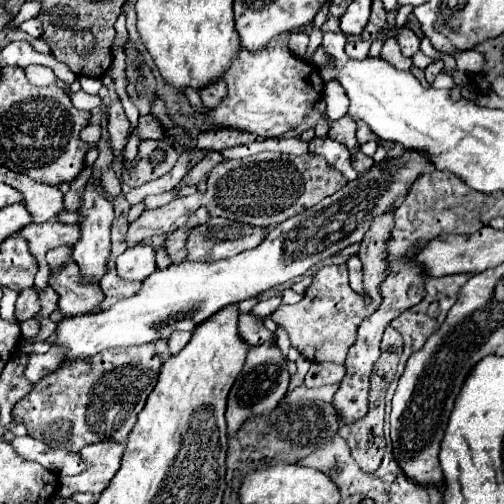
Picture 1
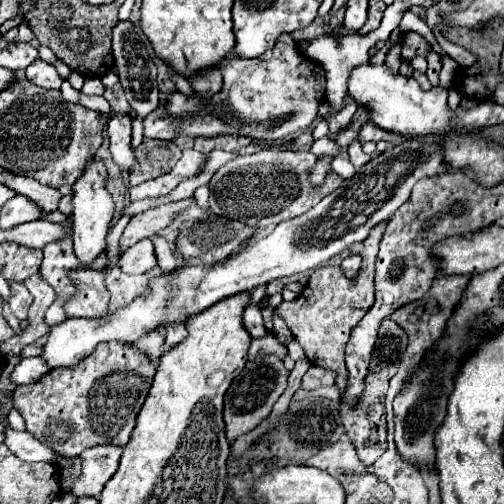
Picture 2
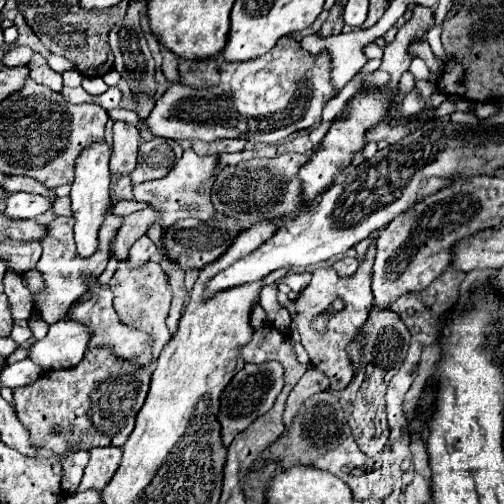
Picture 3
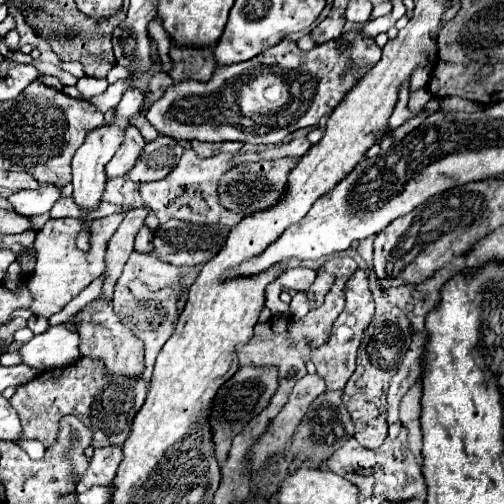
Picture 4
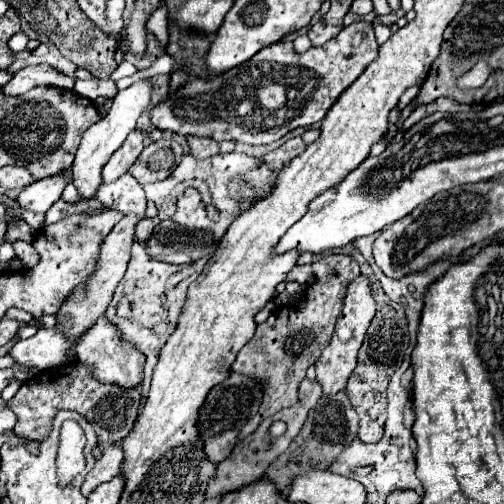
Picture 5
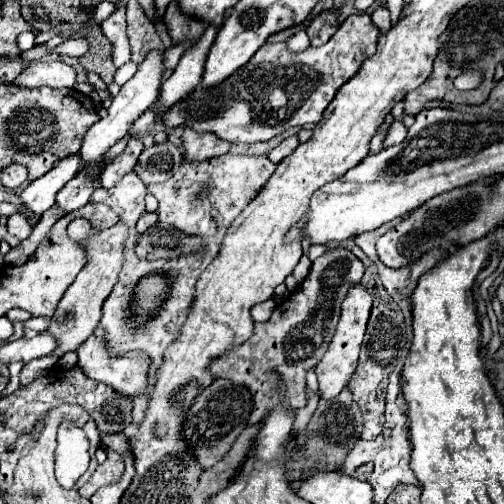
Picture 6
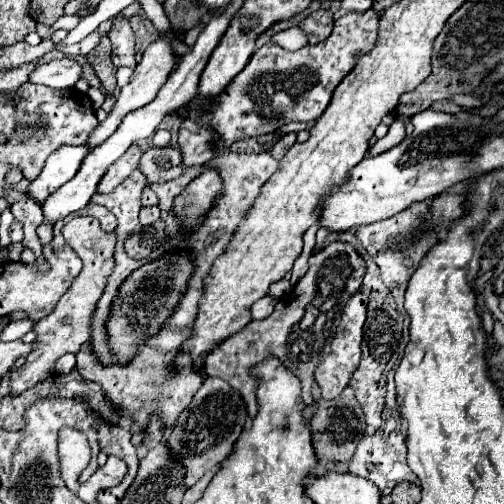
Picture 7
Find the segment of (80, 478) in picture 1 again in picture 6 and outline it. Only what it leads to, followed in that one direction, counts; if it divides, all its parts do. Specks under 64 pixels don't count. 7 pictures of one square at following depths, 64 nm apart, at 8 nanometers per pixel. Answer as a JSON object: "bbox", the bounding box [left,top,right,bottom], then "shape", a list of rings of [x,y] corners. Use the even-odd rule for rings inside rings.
{"bbox":[78,450,124,498],"shape":[[[108,450],[106,454],[108,454],[106,462],[104,462],[104,464],[98,464],[96,472],[92,474],[92,478],[78,490],[80,496],[92,498],[98,486],[114,484],[114,482],[118,482],[120,476],[124,474],[124,460],[122,460],[122,456],[120,456],[118,452],[112,452],[112,450]]]}

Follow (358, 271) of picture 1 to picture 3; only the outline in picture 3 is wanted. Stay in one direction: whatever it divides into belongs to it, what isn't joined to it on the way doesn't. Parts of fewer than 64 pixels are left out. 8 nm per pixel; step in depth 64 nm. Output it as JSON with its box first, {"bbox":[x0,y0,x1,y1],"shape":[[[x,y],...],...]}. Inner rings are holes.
{"bbox":[332,258,358,278],"shape":[[[342,258],[342,260],[338,260],[332,268],[338,272],[338,276],[342,276],[342,278],[348,278],[352,276],[354,272],[356,272],[356,268],[358,268],[358,260],[356,258]]]}

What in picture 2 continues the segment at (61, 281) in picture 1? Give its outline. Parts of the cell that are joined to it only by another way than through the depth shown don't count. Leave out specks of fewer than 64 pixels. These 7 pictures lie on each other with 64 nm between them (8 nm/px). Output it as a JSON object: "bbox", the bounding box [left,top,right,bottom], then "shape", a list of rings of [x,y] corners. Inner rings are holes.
{"bbox":[66,270,110,318],"shape":[[[76,270],[72,282],[78,286],[78,294],[66,302],[68,318],[100,318],[110,314],[110,292],[104,284],[104,274],[94,270]]]}

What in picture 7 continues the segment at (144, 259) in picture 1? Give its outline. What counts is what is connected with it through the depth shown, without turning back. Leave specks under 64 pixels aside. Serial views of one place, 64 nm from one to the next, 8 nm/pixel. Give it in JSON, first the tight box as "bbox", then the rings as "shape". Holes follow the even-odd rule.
{"bbox":[140,206,160,226],"shape":[[[142,206],[140,210],[140,224],[148,226],[154,224],[160,218],[160,208],[158,206]]]}

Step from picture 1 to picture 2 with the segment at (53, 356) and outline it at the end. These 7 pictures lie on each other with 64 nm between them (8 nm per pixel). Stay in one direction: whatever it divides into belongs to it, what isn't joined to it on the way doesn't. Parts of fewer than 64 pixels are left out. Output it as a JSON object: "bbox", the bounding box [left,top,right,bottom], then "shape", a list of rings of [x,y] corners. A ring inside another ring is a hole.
{"bbox":[10,358,50,384],"shape":[[[24,358],[12,368],[10,380],[14,384],[32,384],[32,382],[40,380],[40,376],[44,376],[48,370],[50,368],[46,366],[44,360],[40,360],[40,358]]]}

